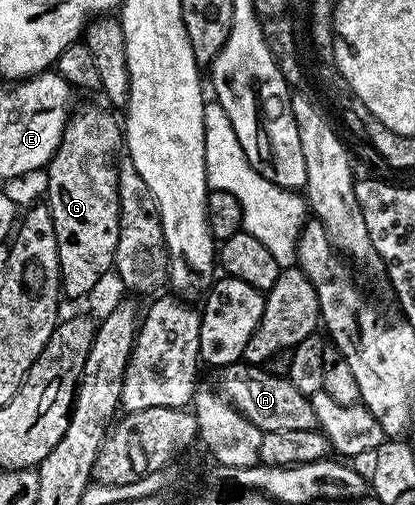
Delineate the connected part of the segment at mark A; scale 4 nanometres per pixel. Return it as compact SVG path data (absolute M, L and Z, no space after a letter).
M237 363L225 365L214 382L220 396L236 408L246 419L250 419L262 432L270 431L306 431L317 428L312 398L307 393L298 391L294 383L287 376L276 373L267 373L267 368Z

